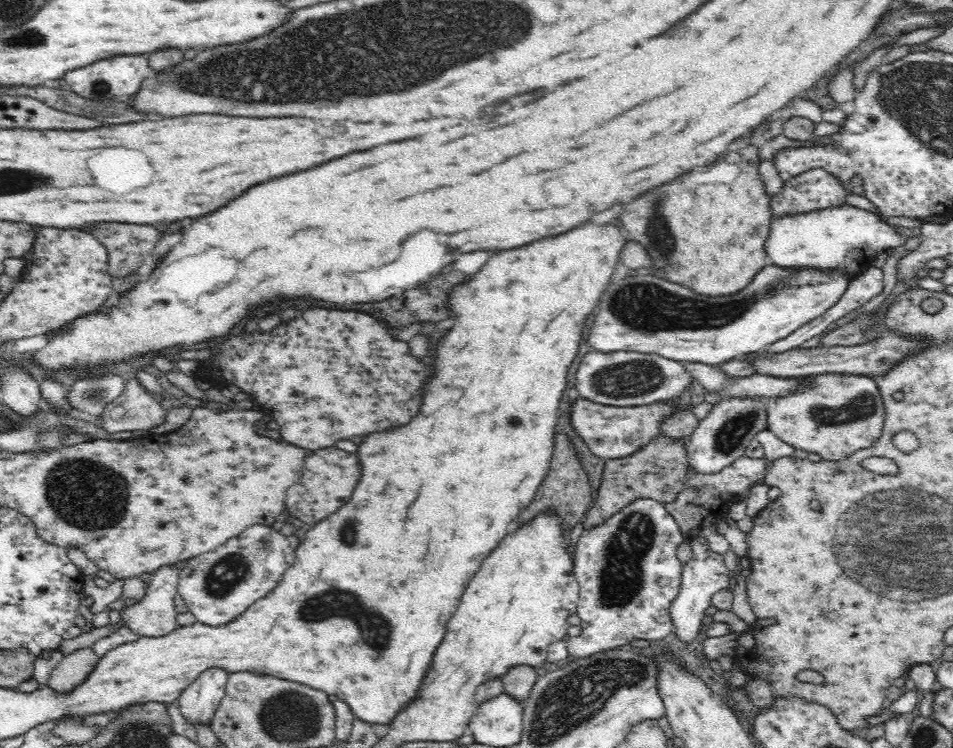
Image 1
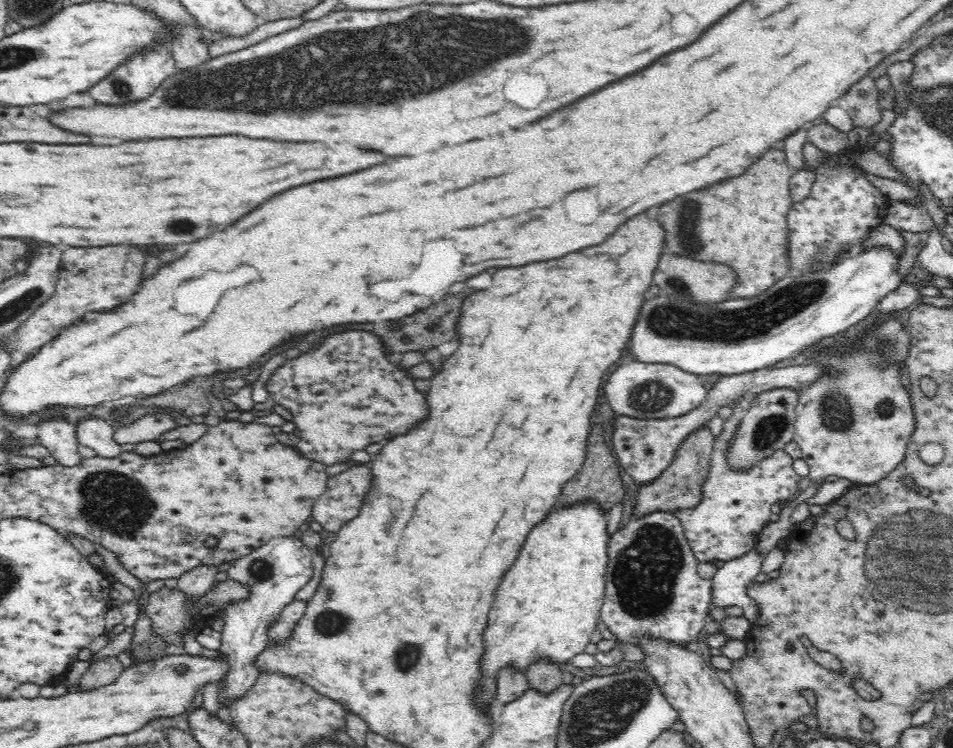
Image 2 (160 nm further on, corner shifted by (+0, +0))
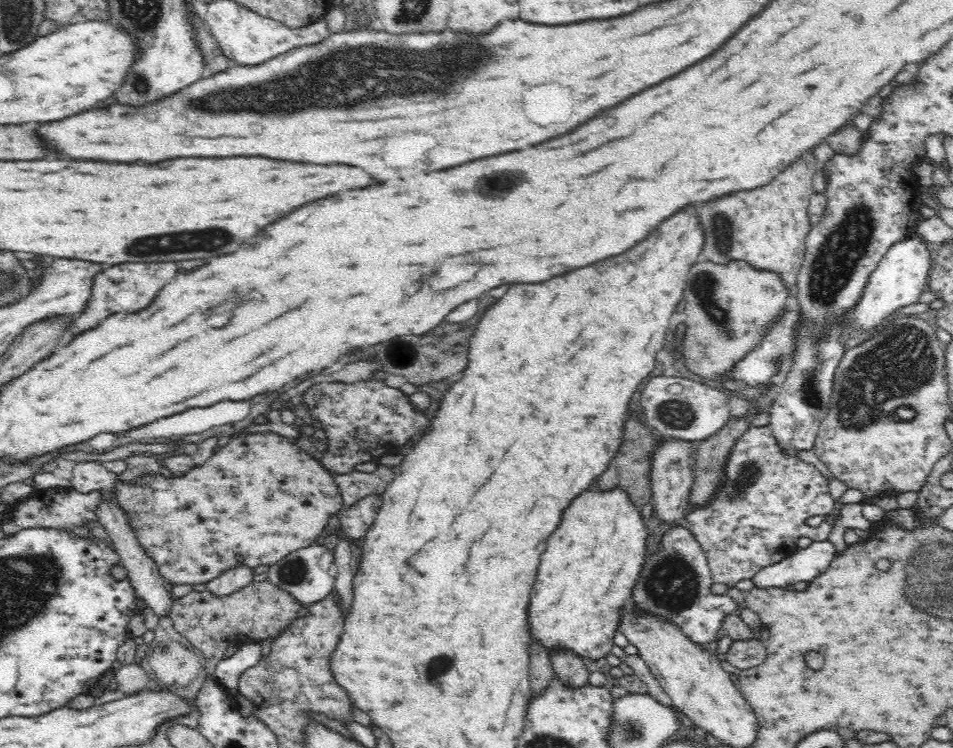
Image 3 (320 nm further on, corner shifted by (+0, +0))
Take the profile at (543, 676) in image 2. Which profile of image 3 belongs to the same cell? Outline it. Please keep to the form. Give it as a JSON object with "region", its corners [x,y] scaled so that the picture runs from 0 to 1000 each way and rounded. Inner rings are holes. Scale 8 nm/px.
{"region":[[[592,866],[582,870],[578,877],[582,901],[592,914],[600,918],[610,918],[618,913],[618,894],[610,877]]]}

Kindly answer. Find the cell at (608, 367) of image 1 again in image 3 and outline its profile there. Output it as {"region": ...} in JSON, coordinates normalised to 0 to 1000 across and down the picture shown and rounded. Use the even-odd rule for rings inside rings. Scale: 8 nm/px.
{"region":[[[718,503],[682,504],[667,529],[676,563],[688,575],[688,582],[698,587],[716,588],[735,594],[751,583],[772,555],[765,541],[765,525],[753,523],[741,513]]]}

